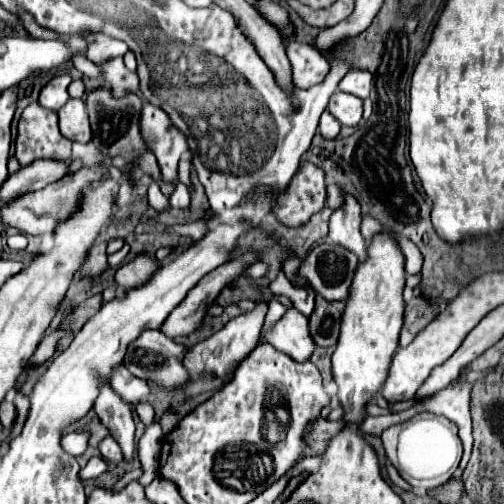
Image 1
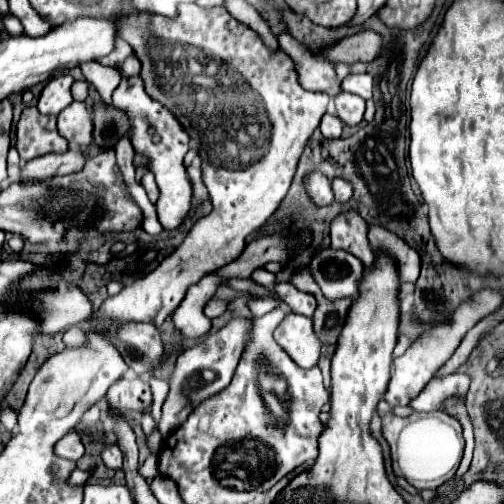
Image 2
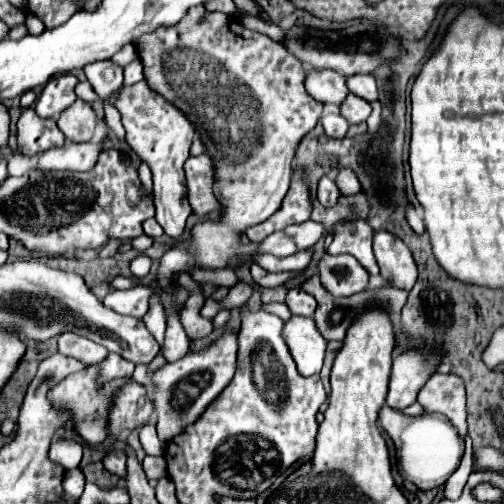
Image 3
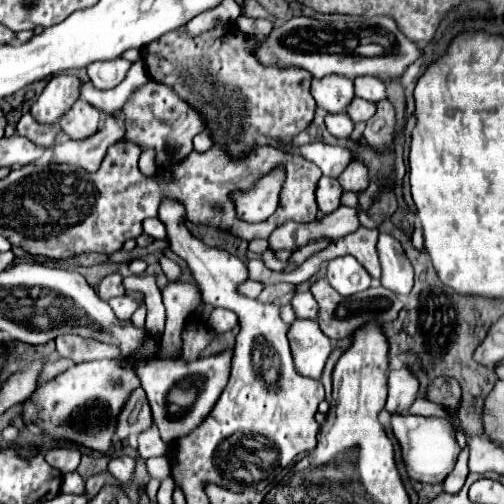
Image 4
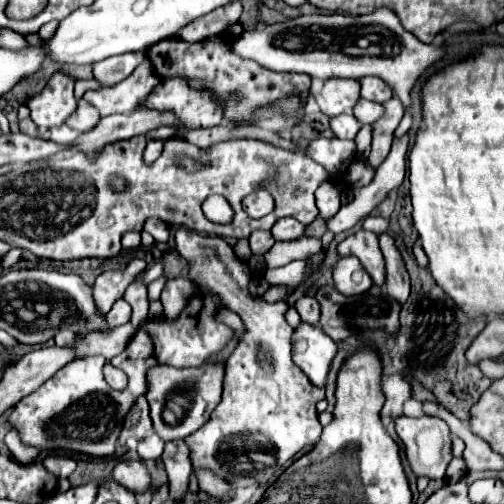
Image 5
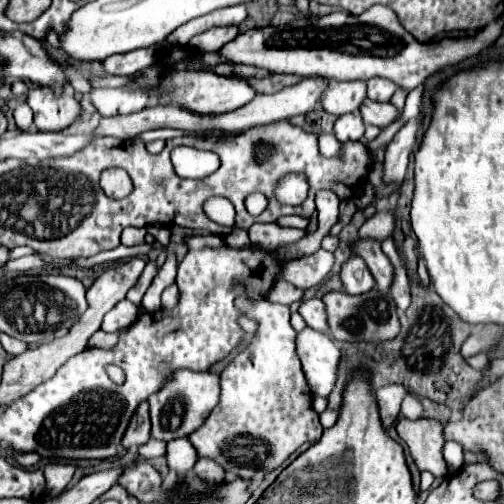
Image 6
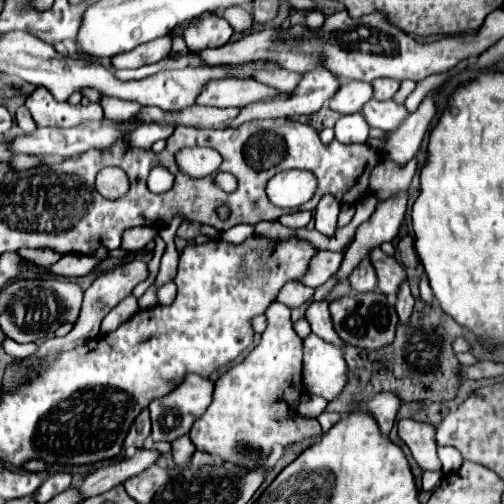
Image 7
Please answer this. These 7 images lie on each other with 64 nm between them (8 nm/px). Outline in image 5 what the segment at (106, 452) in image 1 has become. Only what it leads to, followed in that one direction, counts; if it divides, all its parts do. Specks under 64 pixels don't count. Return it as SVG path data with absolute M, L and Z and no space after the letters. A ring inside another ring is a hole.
M122 460L114 466L112 478L126 486L128 490L146 490L150 488L150 476L146 472L146 466L138 460Z

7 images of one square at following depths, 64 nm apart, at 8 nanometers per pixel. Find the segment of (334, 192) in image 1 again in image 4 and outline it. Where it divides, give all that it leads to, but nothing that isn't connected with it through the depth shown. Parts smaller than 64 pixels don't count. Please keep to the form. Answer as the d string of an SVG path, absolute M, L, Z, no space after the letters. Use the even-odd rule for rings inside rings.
M350 162L338 178L344 192L364 192L368 188L368 170L360 162Z

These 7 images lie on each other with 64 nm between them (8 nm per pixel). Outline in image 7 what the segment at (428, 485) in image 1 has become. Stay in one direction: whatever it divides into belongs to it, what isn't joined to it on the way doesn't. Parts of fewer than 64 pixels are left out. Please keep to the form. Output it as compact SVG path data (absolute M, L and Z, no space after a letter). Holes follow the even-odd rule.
M404 418L398 422L398 436L406 442L410 448L414 460L422 470L440 472L442 462L436 454L436 426L428 422L416 422L412 418Z

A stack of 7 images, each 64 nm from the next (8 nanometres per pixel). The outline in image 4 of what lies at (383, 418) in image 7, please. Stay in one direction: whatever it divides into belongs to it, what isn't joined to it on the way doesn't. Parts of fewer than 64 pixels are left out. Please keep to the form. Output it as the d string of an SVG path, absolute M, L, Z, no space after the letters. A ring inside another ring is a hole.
M408 366L390 370L388 374L388 402L386 410L390 414L404 412L418 398L420 382Z

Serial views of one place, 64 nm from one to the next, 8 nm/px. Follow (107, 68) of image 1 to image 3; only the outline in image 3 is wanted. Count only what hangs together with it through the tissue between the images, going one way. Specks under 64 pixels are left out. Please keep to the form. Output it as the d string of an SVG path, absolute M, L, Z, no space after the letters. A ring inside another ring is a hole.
M144 80L132 86L122 86L118 94L120 96L116 96L114 106L120 112L122 124L126 128L126 142L130 144L134 154L150 166L154 174L156 220L170 238L180 240L186 218L192 212L188 204L188 188L182 166L188 160L192 136L196 134L194 126L186 120L182 112L178 112L178 108L174 108L170 102L166 102L162 96L150 90Z

